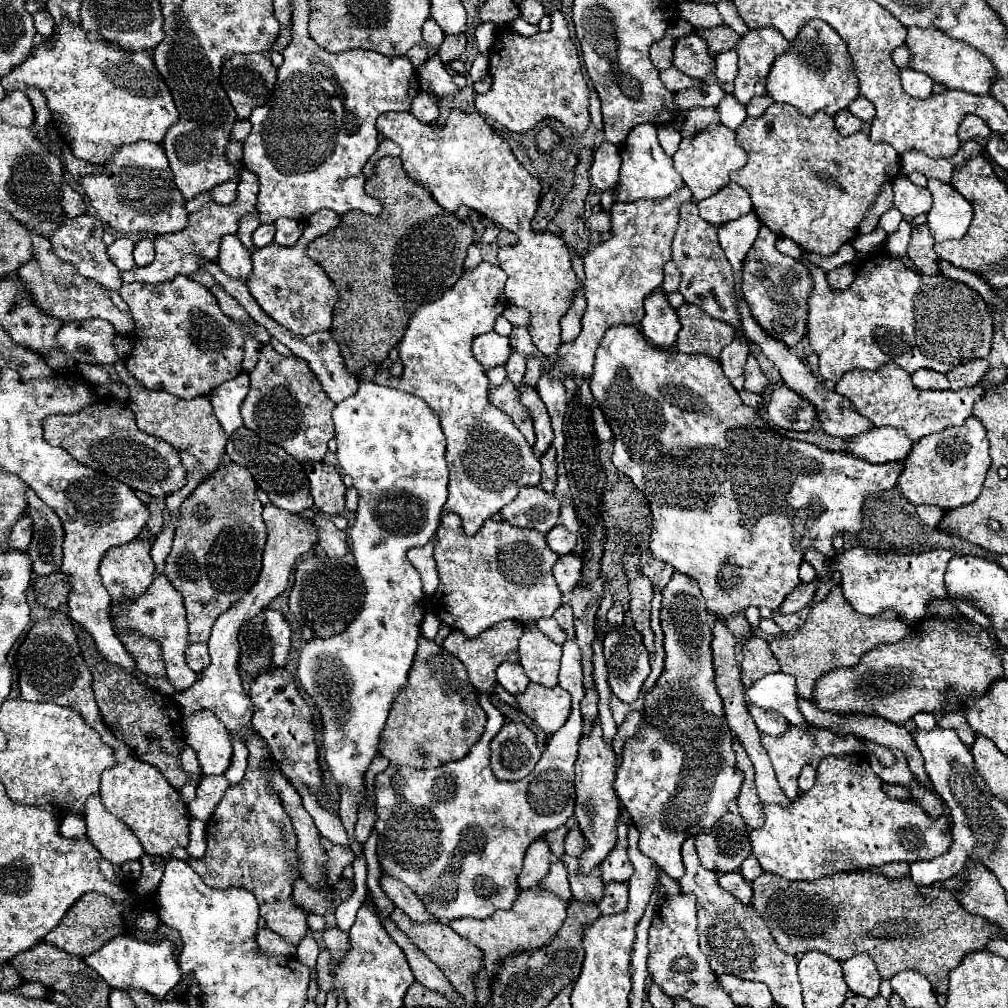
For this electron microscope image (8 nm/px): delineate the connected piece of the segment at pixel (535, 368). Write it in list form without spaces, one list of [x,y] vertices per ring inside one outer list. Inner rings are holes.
[[[527,356],[527,372],[525,372],[525,384],[527,386],[537,386],[541,378],[541,362],[537,356]]]

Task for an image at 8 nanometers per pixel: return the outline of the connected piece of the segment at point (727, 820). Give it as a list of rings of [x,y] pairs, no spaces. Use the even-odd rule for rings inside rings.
[[[727,812],[711,830],[695,838],[701,864],[713,872],[735,872],[751,854],[749,828],[739,814]]]

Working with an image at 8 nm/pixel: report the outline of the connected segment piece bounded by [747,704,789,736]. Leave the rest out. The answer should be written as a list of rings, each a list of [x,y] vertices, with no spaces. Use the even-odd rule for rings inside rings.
[[[749,704],[747,708],[749,708],[749,714],[753,716],[757,728],[759,728],[763,734],[779,736],[779,734],[783,734],[783,732],[787,730],[787,726],[789,726],[789,722],[787,722],[781,714],[777,714],[775,710],[763,710],[763,708],[753,706],[753,704]]]

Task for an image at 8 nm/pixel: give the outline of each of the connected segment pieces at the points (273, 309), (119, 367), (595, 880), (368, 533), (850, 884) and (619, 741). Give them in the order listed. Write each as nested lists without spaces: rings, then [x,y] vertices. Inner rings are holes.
[[[319,210],[307,220],[305,232],[295,246],[269,244],[251,254],[253,272],[247,278],[247,288],[257,300],[257,304],[281,326],[299,336],[309,336],[313,332],[331,330],[331,312],[337,302],[337,286],[325,278],[325,272],[317,262],[313,262],[305,250],[311,240],[333,230],[339,224],[339,216],[333,210]]]
[[[123,360],[115,362],[115,370],[121,376],[123,384],[129,386],[129,408],[133,410],[135,418],[137,418],[137,426],[139,430],[143,430],[145,434],[163,438],[165,442],[169,442],[171,446],[175,446],[177,450],[185,450],[189,454],[193,454],[199,462],[197,470],[191,470],[187,474],[187,484],[183,488],[179,488],[177,492],[169,494],[165,498],[165,512],[163,512],[163,522],[165,526],[169,524],[169,516],[171,512],[175,512],[181,502],[211,474],[221,466],[221,460],[225,456],[225,444],[227,444],[227,434],[221,430],[221,424],[217,422],[215,414],[213,414],[213,406],[209,402],[207,396],[197,396],[191,400],[181,400],[169,392],[161,392],[161,390],[147,390],[145,386],[141,386],[139,382],[133,382],[133,378],[127,374]]]
[[[561,856],[561,860],[567,864],[569,868],[569,882],[571,882],[571,892],[573,892],[573,900],[581,902],[581,904],[597,904],[601,900],[603,894],[603,880],[601,880],[601,870],[595,868],[589,876],[577,876],[577,858],[573,856]]]
[[[359,382],[359,390],[351,396],[345,398],[341,404],[335,406],[333,410],[333,424],[335,424],[335,440],[337,440],[337,458],[339,464],[343,468],[345,474],[349,474],[353,478],[353,488],[359,492],[359,508],[357,508],[357,518],[355,524],[349,528],[349,542],[351,542],[351,552],[357,560],[357,570],[363,578],[363,586],[365,586],[365,604],[361,608],[361,612],[357,614],[357,618],[349,624],[349,628],[343,634],[331,636],[331,638],[313,638],[311,642],[307,642],[301,650],[299,656],[299,668],[297,668],[297,682],[309,692],[309,696],[315,700],[319,712],[321,712],[321,720],[323,720],[323,748],[325,748],[325,762],[329,766],[329,770],[333,772],[337,786],[341,788],[343,784],[347,784],[351,790],[355,790],[361,798],[361,804],[365,802],[365,786],[363,786],[363,774],[367,770],[367,766],[371,764],[373,756],[377,754],[377,742],[379,742],[379,734],[385,726],[387,714],[391,710],[391,702],[395,700],[397,692],[407,684],[407,672],[413,664],[413,654],[417,650],[417,638],[421,632],[421,620],[423,620],[423,590],[421,590],[421,578],[417,574],[417,570],[411,566],[411,562],[407,560],[407,552],[415,546],[425,546],[433,536],[435,530],[439,526],[439,518],[441,518],[441,508],[447,500],[447,462],[445,462],[445,434],[439,426],[439,418],[437,414],[433,414],[433,410],[429,410],[429,406],[425,406],[425,402],[421,402],[421,398],[409,394],[409,392],[401,392],[395,388],[387,388],[387,386],[379,386],[375,382]]]
[[[765,872],[753,880],[751,906],[765,920],[771,936],[785,954],[805,954],[809,950],[817,950],[845,962],[851,956],[865,952],[875,960],[881,978],[893,978],[897,972],[915,970],[927,976],[937,994],[947,994],[949,970],[953,970],[965,954],[985,950],[985,944],[999,932],[999,928],[989,920],[963,910],[945,886],[917,886],[911,876],[887,880],[881,874],[853,872],[833,874],[831,878],[819,878],[817,882],[789,882],[781,876]]]
[[[633,712],[633,714],[629,714],[629,718],[625,718],[625,722],[623,722],[621,726],[617,726],[617,734],[615,734],[613,744],[611,744],[613,750],[615,750],[615,756],[617,756],[617,764],[621,762],[621,750],[623,750],[625,740],[631,738],[631,736],[637,732],[641,720],[643,720],[641,714],[639,714],[639,712]]]

